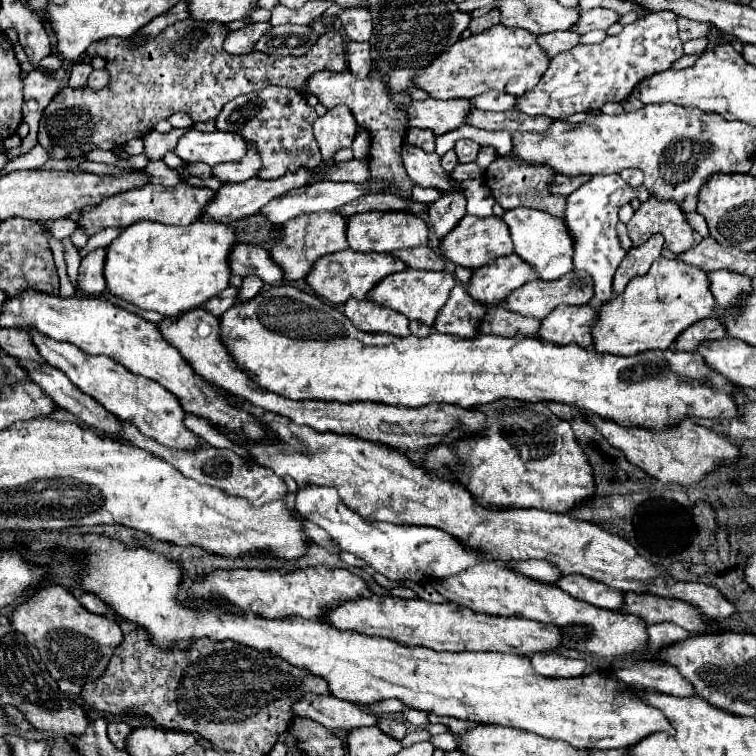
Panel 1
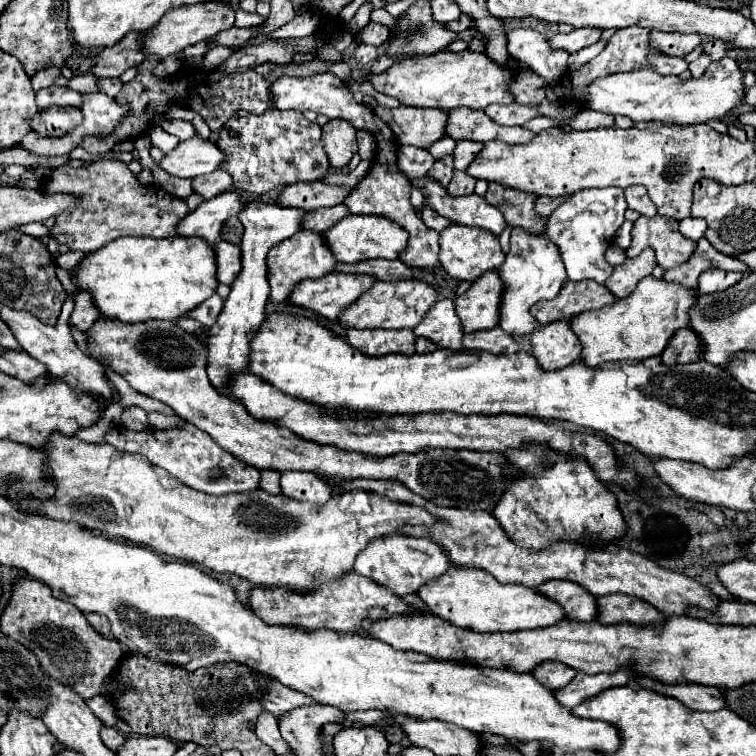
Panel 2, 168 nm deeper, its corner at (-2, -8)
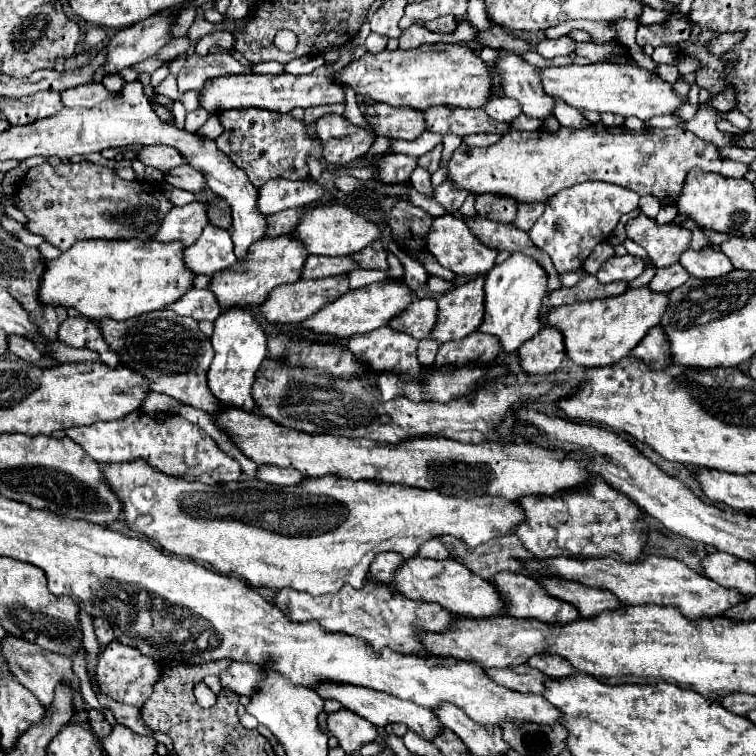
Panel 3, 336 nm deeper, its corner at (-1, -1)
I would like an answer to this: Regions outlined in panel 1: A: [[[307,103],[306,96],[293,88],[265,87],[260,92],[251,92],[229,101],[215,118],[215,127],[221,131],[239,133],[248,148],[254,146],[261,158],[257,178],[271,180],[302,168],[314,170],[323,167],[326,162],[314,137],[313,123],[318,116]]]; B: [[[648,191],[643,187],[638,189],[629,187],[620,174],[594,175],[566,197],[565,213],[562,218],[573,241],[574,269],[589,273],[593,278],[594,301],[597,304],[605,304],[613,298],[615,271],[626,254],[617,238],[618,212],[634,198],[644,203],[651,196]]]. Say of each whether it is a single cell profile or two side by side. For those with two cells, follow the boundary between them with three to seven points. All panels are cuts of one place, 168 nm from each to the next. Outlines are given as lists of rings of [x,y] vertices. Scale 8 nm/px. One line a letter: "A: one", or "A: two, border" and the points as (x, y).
A: one
B: one

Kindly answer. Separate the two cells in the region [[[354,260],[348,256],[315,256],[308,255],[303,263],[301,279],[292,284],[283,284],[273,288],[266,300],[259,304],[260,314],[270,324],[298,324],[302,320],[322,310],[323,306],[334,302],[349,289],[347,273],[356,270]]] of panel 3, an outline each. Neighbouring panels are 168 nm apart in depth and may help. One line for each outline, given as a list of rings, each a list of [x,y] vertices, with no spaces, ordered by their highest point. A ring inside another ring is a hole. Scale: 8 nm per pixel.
[[[308,255],[303,263],[301,279],[311,280],[347,274],[356,270],[354,260],[348,256]]]
[[[339,274],[320,279],[299,279],[292,282],[292,284],[283,284],[273,288],[266,300],[259,304],[260,314],[270,324],[288,325],[302,323],[302,320],[306,320],[311,314],[322,310],[323,306],[327,306],[337,298],[340,298],[342,294],[346,294],[349,289],[348,279],[347,274]]]

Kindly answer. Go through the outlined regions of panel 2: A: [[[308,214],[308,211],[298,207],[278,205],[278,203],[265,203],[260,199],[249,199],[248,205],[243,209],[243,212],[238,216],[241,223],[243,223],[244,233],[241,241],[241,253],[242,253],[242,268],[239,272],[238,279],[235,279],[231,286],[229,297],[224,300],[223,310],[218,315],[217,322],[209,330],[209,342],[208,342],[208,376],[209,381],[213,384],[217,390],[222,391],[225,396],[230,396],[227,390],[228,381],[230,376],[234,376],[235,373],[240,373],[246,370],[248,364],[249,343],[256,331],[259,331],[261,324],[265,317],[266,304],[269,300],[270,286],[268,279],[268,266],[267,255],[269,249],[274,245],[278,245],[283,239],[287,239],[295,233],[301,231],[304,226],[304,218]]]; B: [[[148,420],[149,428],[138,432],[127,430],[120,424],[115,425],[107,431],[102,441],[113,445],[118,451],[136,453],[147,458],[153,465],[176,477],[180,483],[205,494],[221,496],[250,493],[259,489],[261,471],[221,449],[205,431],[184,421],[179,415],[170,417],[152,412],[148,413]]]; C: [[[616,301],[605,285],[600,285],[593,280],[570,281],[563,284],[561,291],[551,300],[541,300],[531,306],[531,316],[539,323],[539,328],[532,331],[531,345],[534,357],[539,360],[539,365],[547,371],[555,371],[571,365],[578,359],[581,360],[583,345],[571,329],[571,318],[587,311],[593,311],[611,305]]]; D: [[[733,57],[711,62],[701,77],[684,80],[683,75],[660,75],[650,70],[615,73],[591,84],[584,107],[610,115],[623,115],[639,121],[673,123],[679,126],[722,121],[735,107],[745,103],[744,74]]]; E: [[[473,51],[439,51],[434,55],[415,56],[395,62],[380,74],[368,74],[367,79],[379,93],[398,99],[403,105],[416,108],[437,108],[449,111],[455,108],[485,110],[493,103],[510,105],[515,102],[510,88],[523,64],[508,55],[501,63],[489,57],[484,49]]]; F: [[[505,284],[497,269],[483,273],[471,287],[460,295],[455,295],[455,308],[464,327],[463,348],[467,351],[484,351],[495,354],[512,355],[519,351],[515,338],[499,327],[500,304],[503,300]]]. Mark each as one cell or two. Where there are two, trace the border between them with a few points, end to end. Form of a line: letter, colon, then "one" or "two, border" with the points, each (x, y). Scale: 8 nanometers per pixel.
A: one
B: two, border (186, 423), (179, 427), (164, 429), (150, 426)
C: two, border (569, 320), (559, 318), (540, 326)
D: one
E: one
F: two, border (498, 325), (481, 330), (465, 333)

